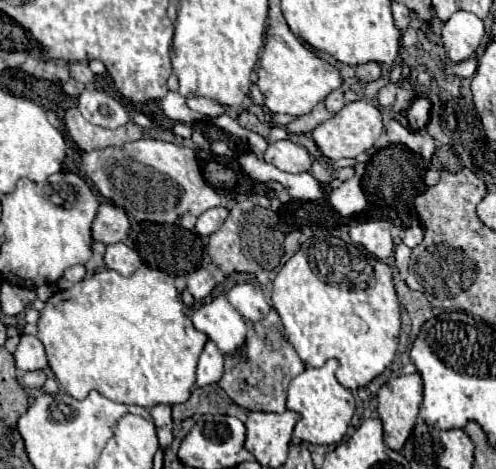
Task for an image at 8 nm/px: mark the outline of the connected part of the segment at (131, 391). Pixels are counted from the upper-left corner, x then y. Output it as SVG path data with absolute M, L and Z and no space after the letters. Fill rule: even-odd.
M140 265L130 277L110 269L96 271L74 287L56 293L40 313L38 339L44 343L50 369L68 395L84 399L96 389L112 401L140 405L144 409L152 409L160 403L184 403L190 399L192 385L196 383L196 363L208 341L184 313L184 303L174 287L174 277L150 269L148 265Z

